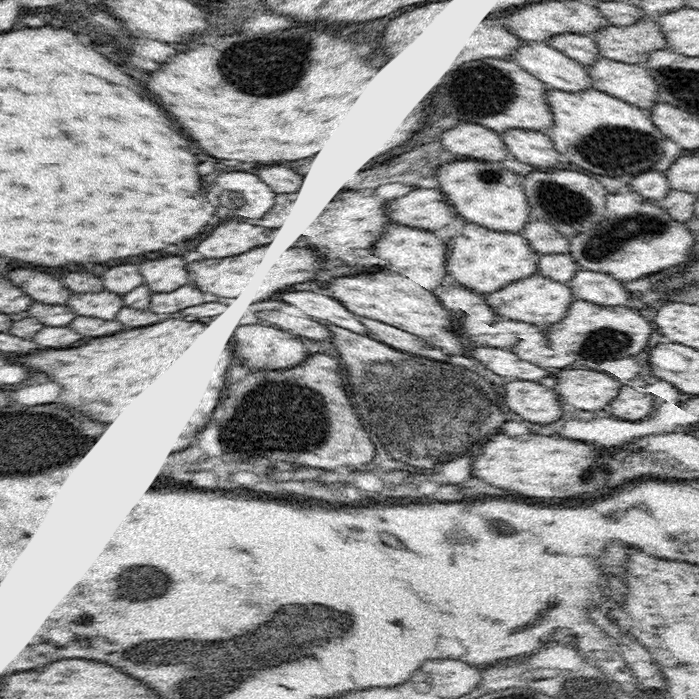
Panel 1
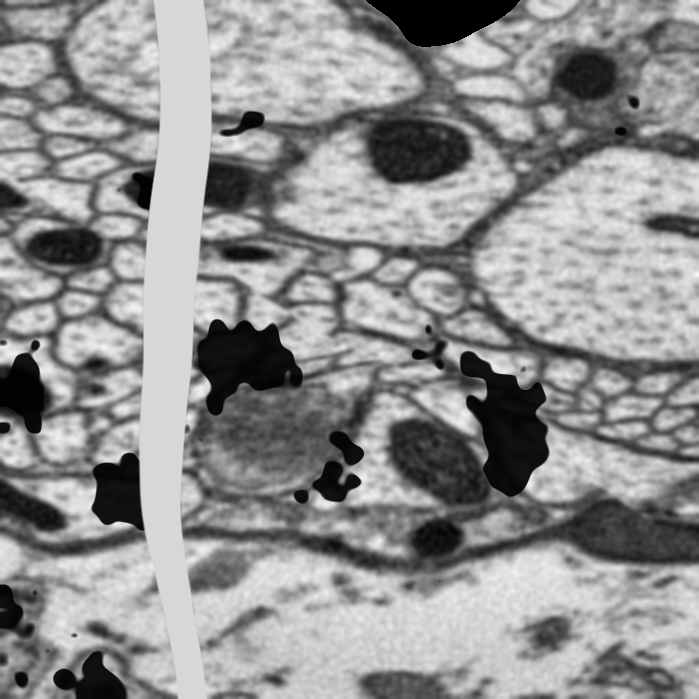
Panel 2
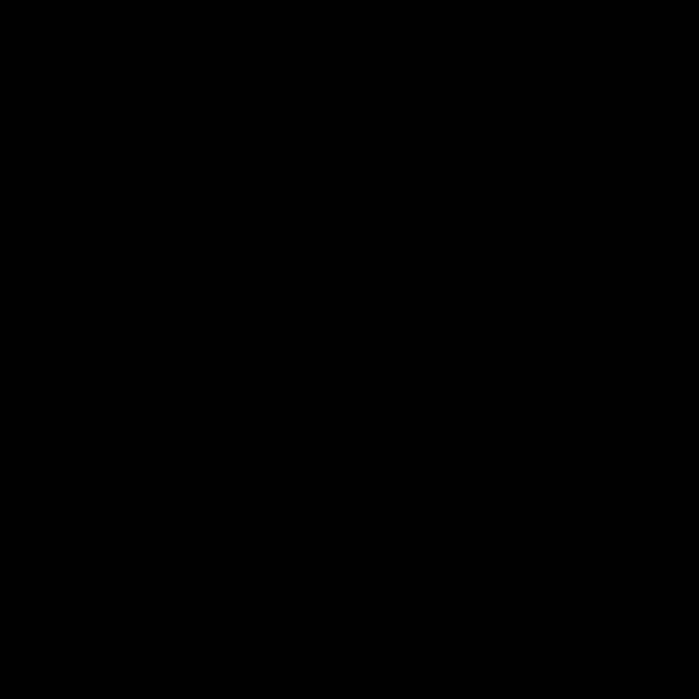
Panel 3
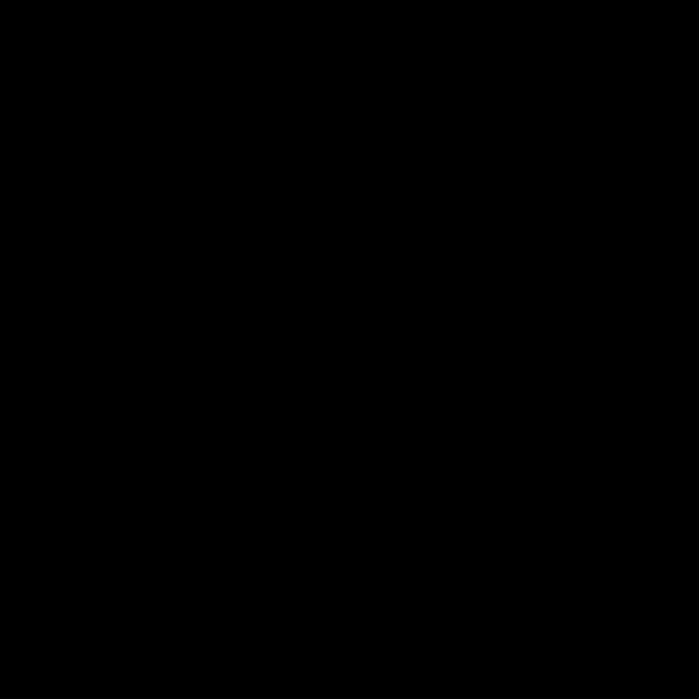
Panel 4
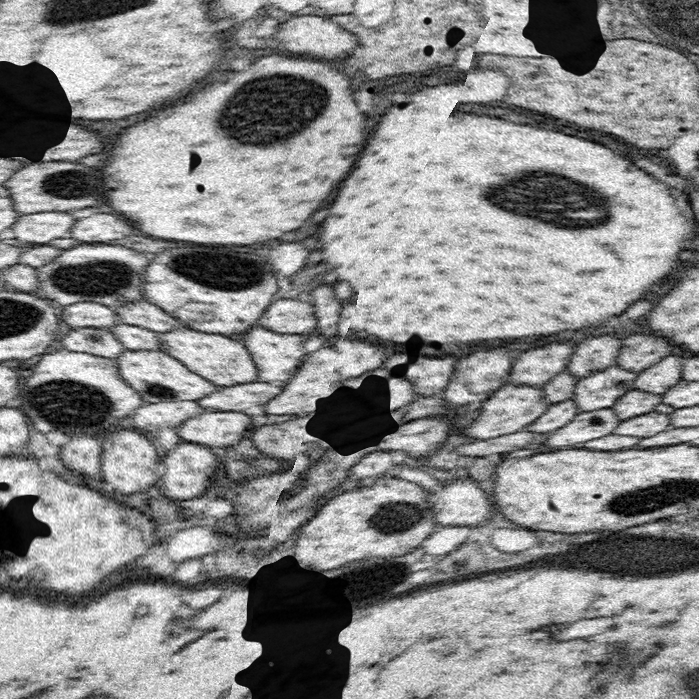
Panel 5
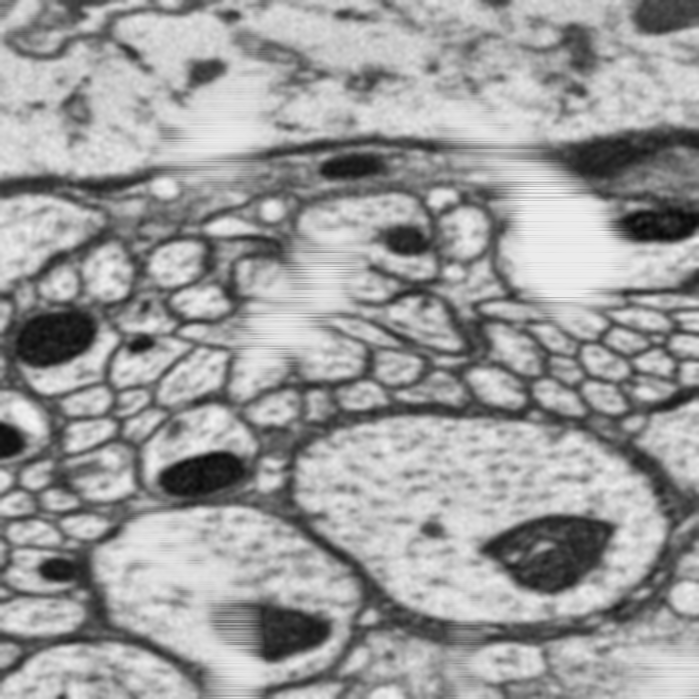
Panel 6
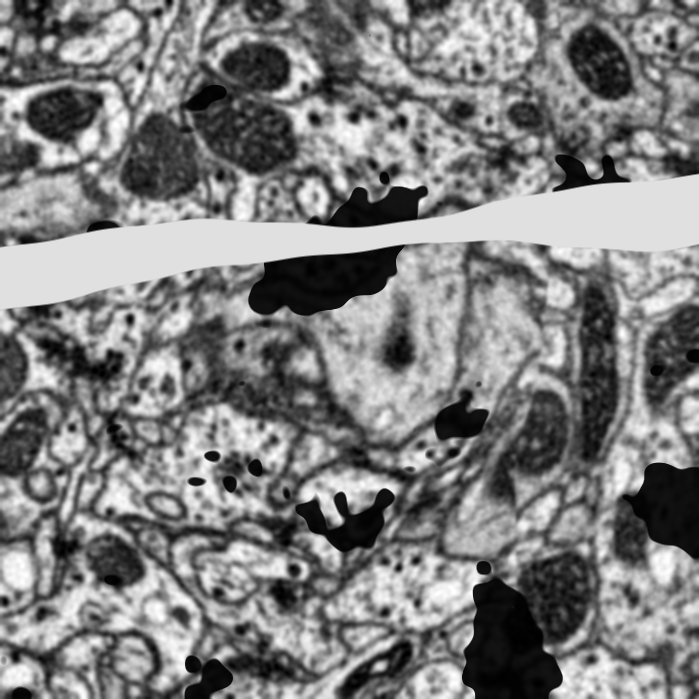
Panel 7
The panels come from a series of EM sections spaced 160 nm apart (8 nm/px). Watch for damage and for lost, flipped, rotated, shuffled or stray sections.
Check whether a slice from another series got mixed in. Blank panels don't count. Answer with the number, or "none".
7

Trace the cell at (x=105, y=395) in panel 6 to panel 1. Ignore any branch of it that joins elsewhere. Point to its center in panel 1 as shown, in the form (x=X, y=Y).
(x=598, y=288)

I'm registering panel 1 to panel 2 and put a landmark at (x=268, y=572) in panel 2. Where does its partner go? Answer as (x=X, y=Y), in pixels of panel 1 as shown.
(x=417, y=541)

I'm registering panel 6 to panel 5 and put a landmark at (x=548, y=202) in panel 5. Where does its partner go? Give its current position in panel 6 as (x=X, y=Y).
(x=559, y=546)

